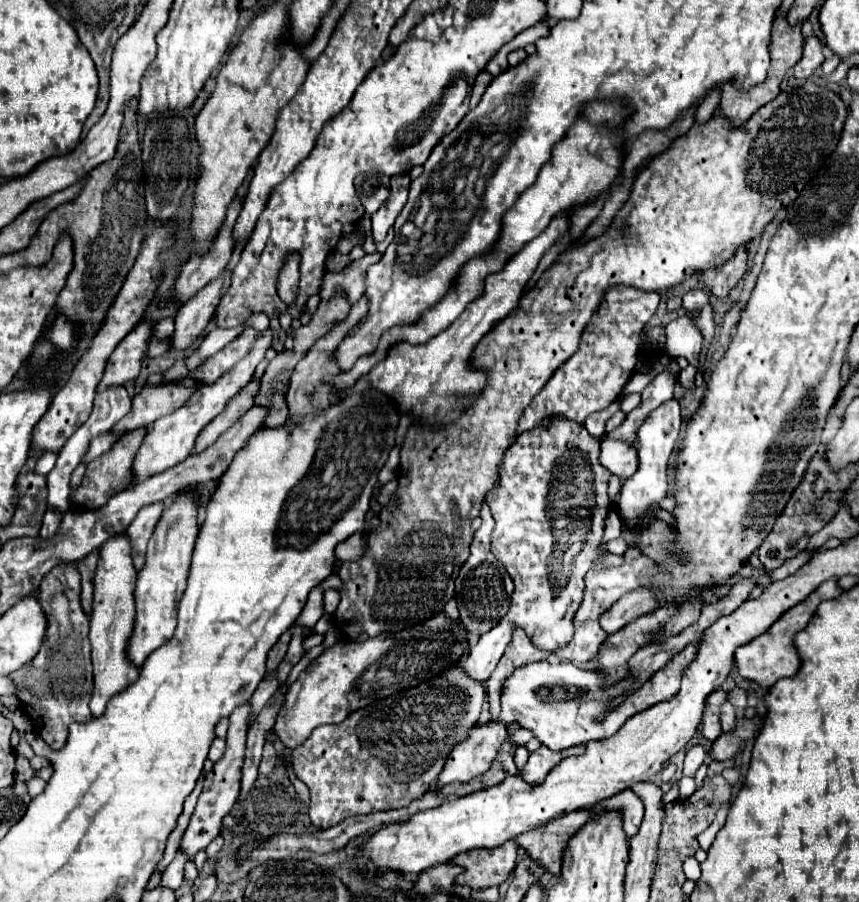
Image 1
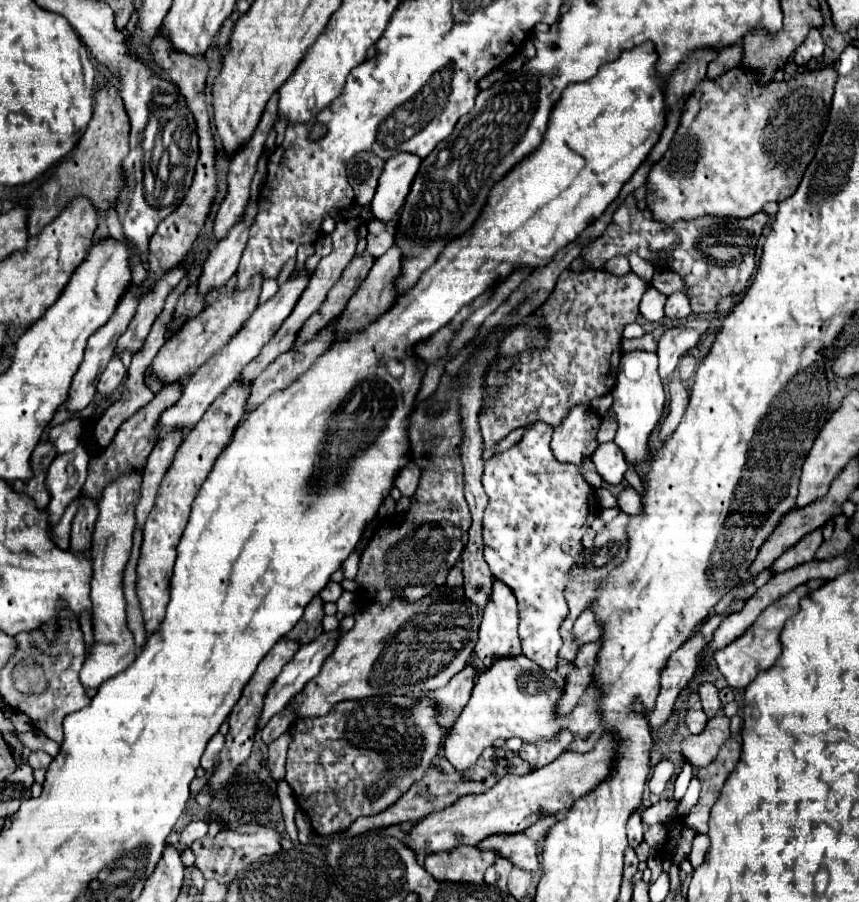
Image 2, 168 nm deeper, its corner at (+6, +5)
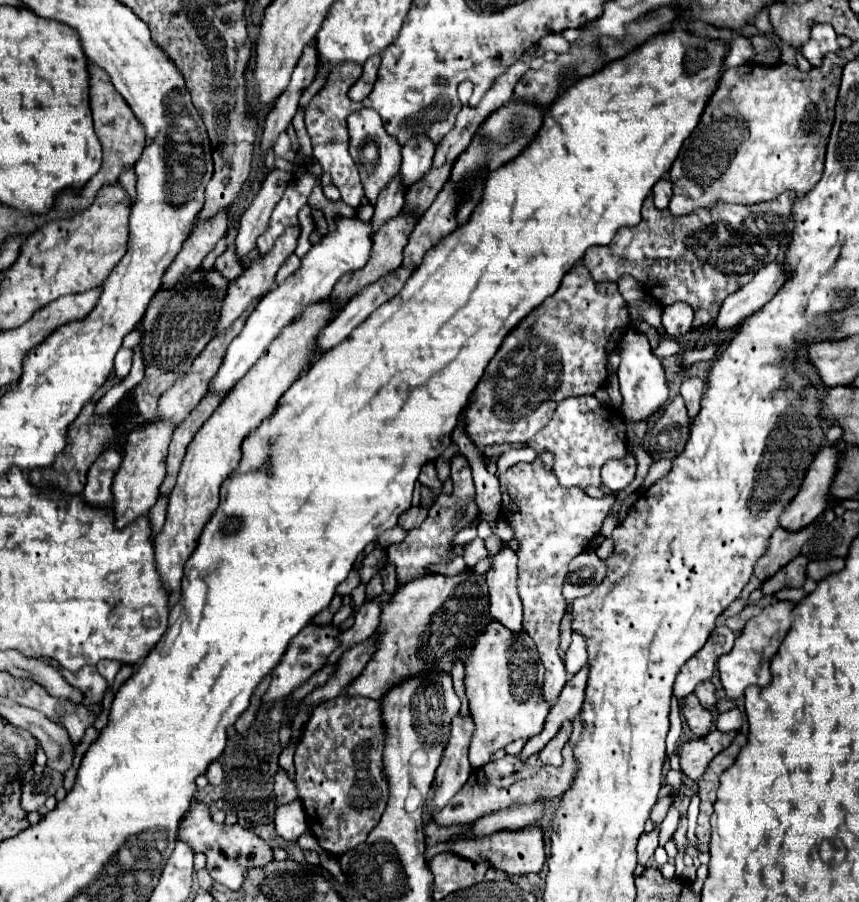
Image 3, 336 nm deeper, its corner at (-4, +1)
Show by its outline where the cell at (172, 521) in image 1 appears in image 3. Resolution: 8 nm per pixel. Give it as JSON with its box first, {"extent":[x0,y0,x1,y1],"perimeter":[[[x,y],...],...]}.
{"extent":[154,304,332,596],"perimeter":[[[314,304],[310,312],[304,312],[298,316],[274,344],[264,352],[262,360],[250,368],[250,372],[234,386],[234,392],[228,392],[222,400],[222,404],[214,410],[214,414],[206,420],[206,424],[200,428],[200,432],[190,442],[184,462],[178,472],[176,486],[168,498],[168,512],[166,522],[160,534],[154,538],[154,556],[156,556],[156,570],[160,574],[164,590],[174,596],[180,590],[180,580],[184,574],[184,564],[190,556],[190,552],[196,548],[196,540],[204,528],[204,524],[210,520],[212,512],[218,508],[218,490],[220,484],[234,472],[234,468],[240,462],[240,444],[244,436],[258,428],[258,424],[272,414],[276,408],[276,402],[280,396],[290,388],[290,384],[298,378],[298,374],[310,364],[310,350],[314,344],[314,336],[320,332],[320,328],[326,324],[326,320],[332,320],[330,312],[326,312],[326,304]]]}

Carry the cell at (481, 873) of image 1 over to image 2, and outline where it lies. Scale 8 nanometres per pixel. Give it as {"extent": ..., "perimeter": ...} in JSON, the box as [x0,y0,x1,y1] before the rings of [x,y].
{"extent":[424,848,498,884],"perimeter":[[[452,848],[448,852],[428,854],[424,860],[424,868],[432,874],[434,880],[440,882],[470,882],[480,884],[484,880],[484,872],[498,858],[496,852],[484,852],[480,848]]]}

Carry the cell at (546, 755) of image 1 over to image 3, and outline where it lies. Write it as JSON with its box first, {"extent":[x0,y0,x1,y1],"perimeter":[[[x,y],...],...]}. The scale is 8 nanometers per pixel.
{"extent":[538,720,572,766],"perimeter":[[[566,720],[566,724],[562,724],[560,732],[538,752],[538,760],[542,764],[552,764],[552,766],[560,766],[562,764],[562,746],[566,744],[566,740],[570,738],[572,732],[572,722]]]}

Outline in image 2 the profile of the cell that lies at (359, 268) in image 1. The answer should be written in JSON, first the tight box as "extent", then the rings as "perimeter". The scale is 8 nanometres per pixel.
{"extent":[368,214,398,258],"perimeter":[[[398,214],[388,220],[388,222],[382,222],[382,220],[374,220],[368,224],[368,252],[378,258],[382,256],[390,246],[392,246],[392,236],[396,234],[396,224],[398,224]]]}

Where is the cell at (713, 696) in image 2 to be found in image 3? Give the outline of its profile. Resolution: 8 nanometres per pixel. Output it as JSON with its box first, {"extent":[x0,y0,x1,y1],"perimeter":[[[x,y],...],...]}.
{"extent":[696,682,718,712],"perimeter":[[[702,682],[702,684],[696,688],[696,696],[698,696],[698,700],[700,700],[700,704],[702,704],[704,708],[716,712],[716,702],[718,702],[718,698],[716,698],[716,688],[714,688],[712,682]]]}

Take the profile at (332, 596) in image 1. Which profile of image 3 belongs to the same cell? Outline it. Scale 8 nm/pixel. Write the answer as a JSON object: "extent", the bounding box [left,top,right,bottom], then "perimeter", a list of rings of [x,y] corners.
{"extent":[336,572,360,596],"perimeter":[[[350,572],[350,574],[348,574],[348,578],[346,578],[338,588],[336,588],[336,594],[338,594],[338,596],[352,594],[352,590],[354,590],[358,584],[360,584],[360,578],[358,578],[354,572]]]}

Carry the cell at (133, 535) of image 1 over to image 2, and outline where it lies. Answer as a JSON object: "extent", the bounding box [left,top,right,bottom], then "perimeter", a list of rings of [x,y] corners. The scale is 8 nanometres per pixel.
{"extent":[136,432,184,526],"perimeter":[[[164,432],[164,436],[160,436],[154,450],[150,452],[146,468],[144,468],[144,478],[142,478],[140,502],[136,506],[138,526],[142,526],[146,522],[148,514],[154,506],[160,482],[162,482],[164,474],[168,472],[168,464],[172,464],[172,458],[174,458],[182,438],[184,438],[184,432]]]}

